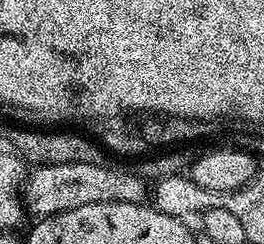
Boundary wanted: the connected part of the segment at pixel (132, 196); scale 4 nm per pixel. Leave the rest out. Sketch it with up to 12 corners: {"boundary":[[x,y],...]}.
{"boundary":[[106,163],[34,167],[21,188],[40,218],[143,202],[142,175]]}

